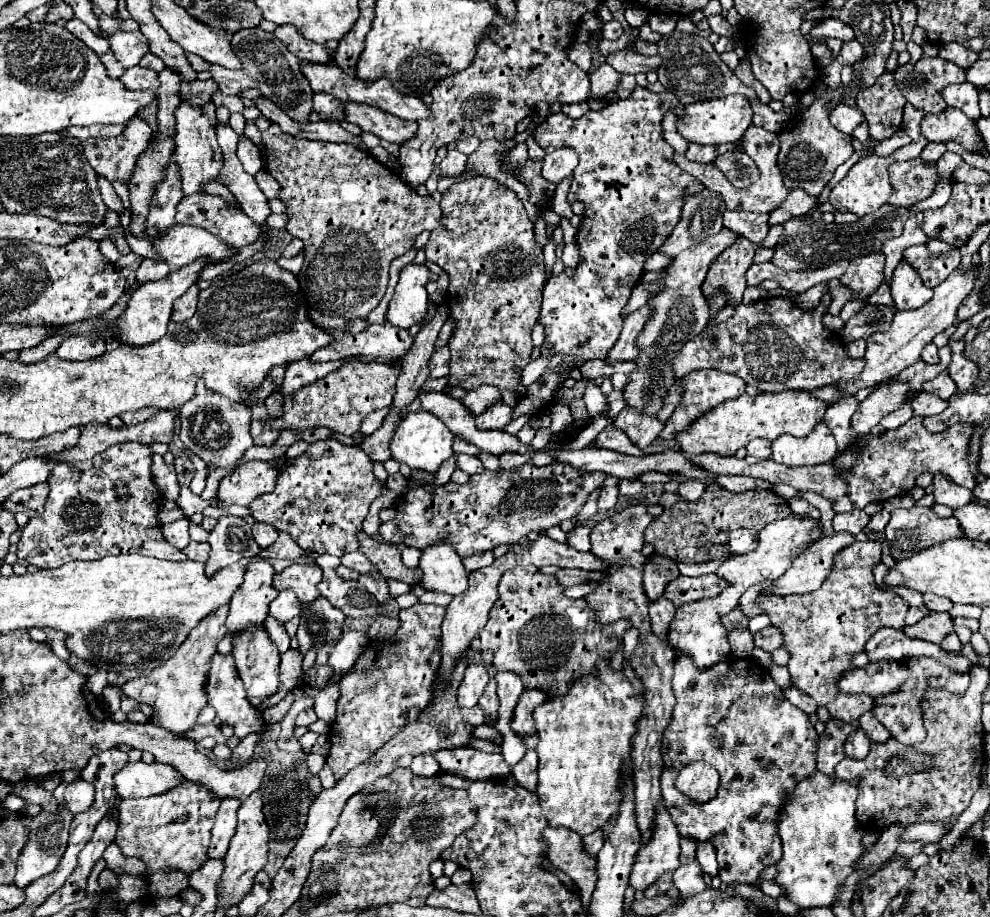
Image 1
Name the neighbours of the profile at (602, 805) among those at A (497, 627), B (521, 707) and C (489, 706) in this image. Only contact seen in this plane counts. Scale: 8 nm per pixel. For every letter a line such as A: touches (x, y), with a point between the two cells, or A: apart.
A: touches (579, 677)
B: touches (532, 715)
C: apart

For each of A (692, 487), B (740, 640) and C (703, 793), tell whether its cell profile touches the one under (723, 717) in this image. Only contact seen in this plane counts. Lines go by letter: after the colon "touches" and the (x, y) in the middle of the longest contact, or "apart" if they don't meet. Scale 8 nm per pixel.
A: apart
B: touches (740, 657)
C: touches (685, 794)

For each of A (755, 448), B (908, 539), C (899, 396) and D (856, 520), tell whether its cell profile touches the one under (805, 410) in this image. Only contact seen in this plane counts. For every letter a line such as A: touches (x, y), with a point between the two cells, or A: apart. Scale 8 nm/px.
A: touches (758, 437)
B: apart
C: apart
D: apart

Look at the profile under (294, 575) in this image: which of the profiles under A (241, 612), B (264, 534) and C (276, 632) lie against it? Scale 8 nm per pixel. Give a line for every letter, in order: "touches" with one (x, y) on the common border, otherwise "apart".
A: touches (272, 583)
B: apart
C: apart

